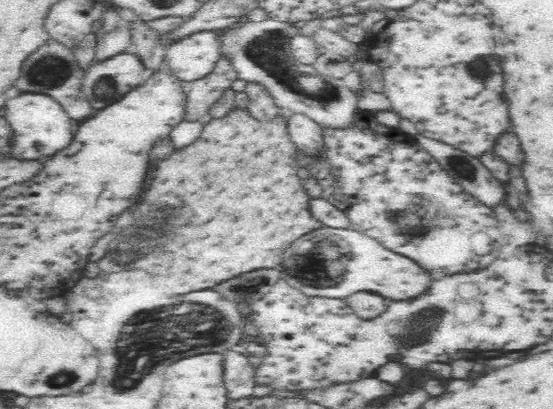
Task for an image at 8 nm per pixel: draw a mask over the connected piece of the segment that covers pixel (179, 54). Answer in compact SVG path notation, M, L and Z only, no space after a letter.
M203 31L168 46L163 68L175 80L191 83L209 76L221 59L216 32Z

